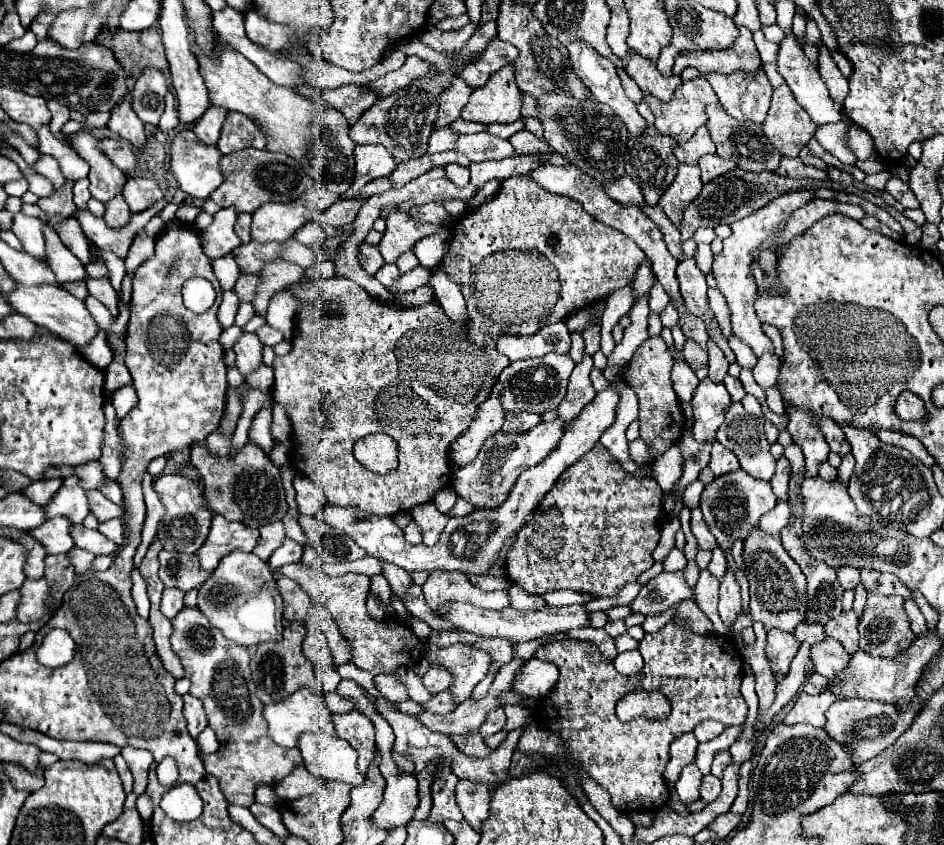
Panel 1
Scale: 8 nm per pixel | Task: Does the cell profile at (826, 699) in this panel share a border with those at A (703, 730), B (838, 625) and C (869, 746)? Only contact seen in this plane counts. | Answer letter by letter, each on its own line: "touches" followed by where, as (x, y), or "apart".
A: apart
B: apart
C: touches (827, 708)

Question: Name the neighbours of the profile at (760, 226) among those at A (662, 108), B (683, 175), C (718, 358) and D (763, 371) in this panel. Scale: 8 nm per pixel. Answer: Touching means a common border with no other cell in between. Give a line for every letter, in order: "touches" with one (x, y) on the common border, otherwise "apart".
A: apart
B: apart
C: apart
D: touches (764, 353)

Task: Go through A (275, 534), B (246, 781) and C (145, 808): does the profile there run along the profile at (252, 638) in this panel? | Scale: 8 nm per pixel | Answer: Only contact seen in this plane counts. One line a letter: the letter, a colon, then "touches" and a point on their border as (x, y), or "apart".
A: touches (258, 557)
B: touches (221, 631)
C: apart

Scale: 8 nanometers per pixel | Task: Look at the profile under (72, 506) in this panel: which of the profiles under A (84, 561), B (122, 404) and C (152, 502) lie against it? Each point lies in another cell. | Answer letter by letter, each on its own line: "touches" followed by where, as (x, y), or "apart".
A: apart
B: apart
C: apart

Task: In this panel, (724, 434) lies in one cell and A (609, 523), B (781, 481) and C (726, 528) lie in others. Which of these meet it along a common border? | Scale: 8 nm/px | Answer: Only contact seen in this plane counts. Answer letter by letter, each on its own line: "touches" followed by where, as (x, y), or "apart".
A: apart
B: touches (774, 469)
C: touches (753, 476)

